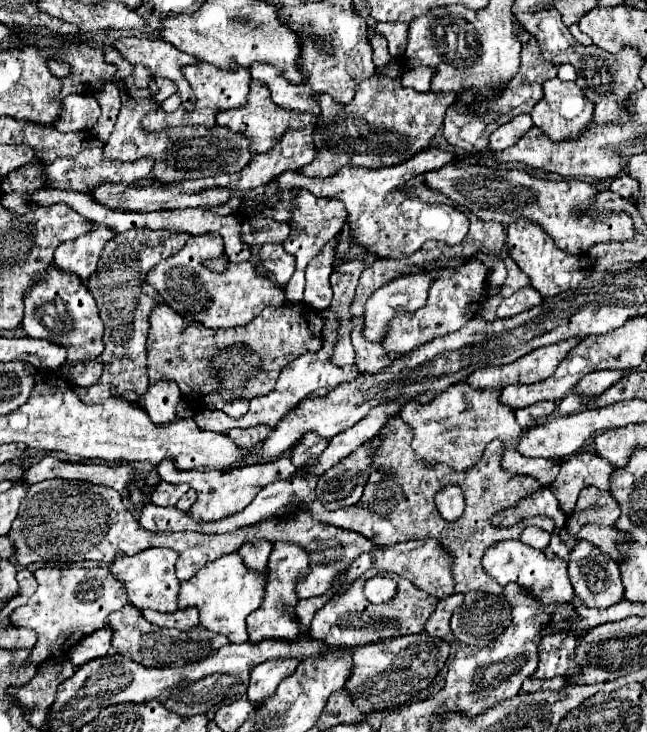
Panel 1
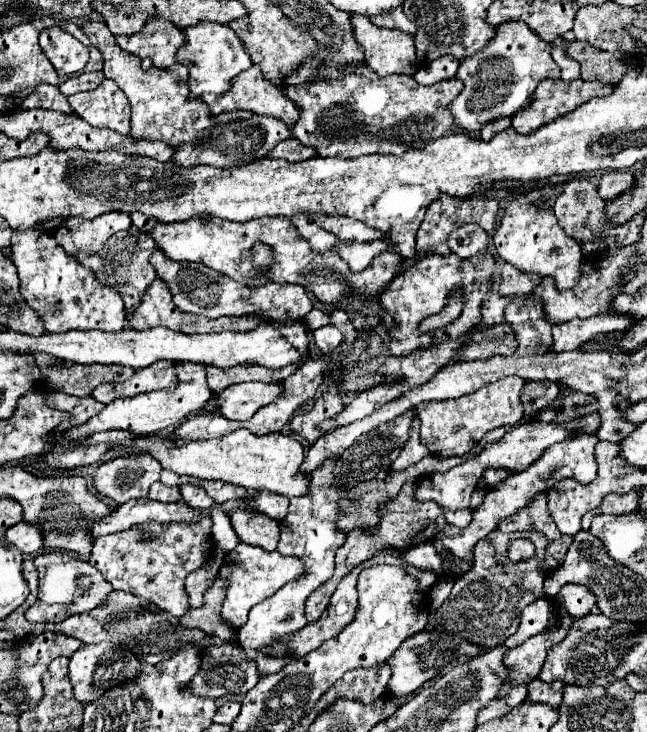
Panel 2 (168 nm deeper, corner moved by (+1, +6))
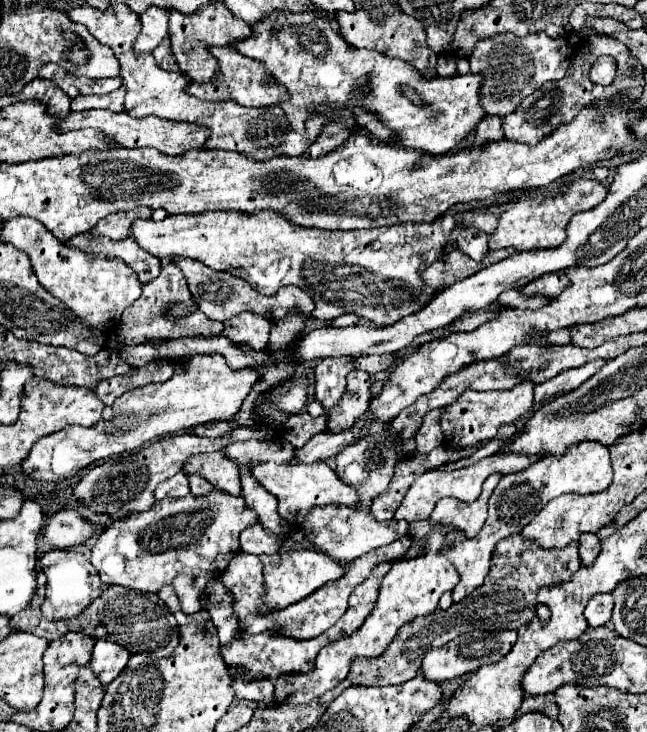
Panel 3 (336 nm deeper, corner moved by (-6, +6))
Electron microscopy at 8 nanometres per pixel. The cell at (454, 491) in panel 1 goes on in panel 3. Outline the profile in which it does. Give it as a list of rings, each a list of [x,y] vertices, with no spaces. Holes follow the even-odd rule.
[[[492,454],[484,460],[480,460],[478,464],[474,466],[468,466],[468,468],[462,468],[462,470],[454,470],[454,472],[440,472],[440,470],[432,470],[432,472],[424,472],[420,478],[414,480],[414,484],[410,486],[406,498],[402,500],[402,504],[398,506],[394,518],[396,520],[406,520],[406,522],[414,522],[414,520],[424,520],[424,518],[430,518],[436,502],[440,498],[458,498],[462,502],[474,502],[480,494],[482,494],[482,484],[484,480],[492,474],[492,472],[500,472],[500,474],[516,474],[516,472],[522,472],[526,470],[528,466],[532,466],[534,462],[538,462],[538,458],[534,456],[520,456],[520,454]]]

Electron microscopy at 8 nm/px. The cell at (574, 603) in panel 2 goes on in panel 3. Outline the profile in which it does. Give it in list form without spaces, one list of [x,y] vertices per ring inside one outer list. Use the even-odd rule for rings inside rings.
[[[596,594],[594,598],[590,598],[590,602],[584,610],[584,616],[592,628],[600,628],[610,622],[612,608],[614,608],[612,594]]]

